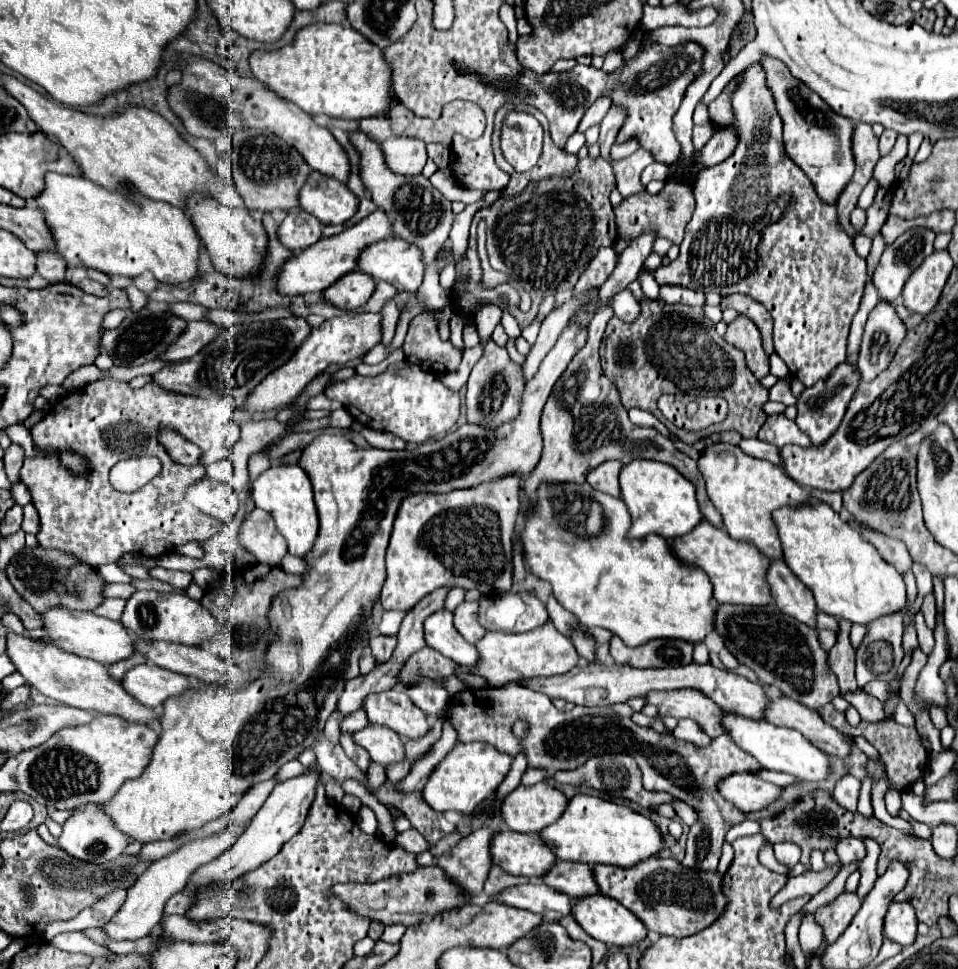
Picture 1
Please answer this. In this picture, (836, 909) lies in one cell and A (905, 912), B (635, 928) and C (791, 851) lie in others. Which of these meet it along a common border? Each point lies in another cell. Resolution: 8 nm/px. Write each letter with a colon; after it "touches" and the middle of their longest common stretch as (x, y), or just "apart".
A: apart
B: apart
C: apart

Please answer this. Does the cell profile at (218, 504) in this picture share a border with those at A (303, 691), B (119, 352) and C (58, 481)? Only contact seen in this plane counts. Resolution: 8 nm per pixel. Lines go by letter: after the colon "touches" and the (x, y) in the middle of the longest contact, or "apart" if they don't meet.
A: apart
B: apart
C: touches (194, 501)

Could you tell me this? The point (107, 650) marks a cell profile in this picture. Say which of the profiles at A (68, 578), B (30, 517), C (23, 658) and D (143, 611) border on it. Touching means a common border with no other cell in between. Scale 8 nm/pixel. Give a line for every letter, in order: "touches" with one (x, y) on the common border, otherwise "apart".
A: touches (66, 607)
B: apart
C: touches (76, 653)
D: touches (126, 628)

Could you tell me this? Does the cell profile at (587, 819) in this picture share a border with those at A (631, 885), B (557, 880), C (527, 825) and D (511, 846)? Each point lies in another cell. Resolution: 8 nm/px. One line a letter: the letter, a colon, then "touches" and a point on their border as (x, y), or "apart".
A: touches (621, 866)
B: touches (574, 861)
C: touches (556, 819)
D: touches (546, 845)

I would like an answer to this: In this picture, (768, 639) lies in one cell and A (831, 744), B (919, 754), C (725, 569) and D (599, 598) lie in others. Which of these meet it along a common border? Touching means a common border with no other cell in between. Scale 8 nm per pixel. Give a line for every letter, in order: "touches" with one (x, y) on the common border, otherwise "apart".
A: touches (801, 703)
B: touches (824, 706)
C: touches (745, 604)
D: touches (713, 618)

